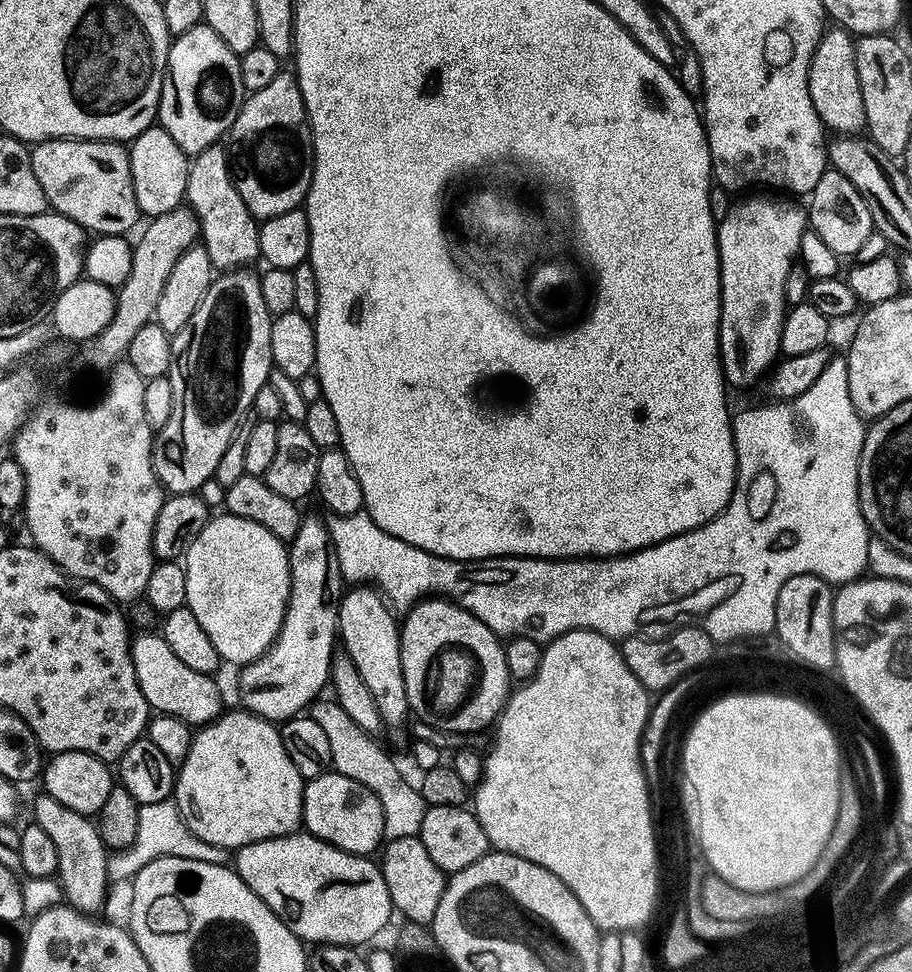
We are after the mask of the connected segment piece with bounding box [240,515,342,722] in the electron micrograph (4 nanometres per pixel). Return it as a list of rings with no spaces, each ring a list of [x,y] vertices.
[[[305,515],[303,519],[301,519],[300,525],[298,526],[298,534],[294,534],[294,538],[287,545],[287,549],[288,565],[290,566],[290,594],[288,595],[288,605],[284,611],[284,621],[278,630],[276,641],[271,644],[267,650],[262,653],[259,658],[257,658],[257,660],[243,665],[241,672],[244,673],[240,676],[240,684],[245,688],[243,707],[247,709],[247,711],[253,712],[255,716],[261,716],[264,720],[270,720],[273,722],[283,722],[285,720],[291,720],[293,716],[301,715],[301,713],[303,713],[305,709],[307,709],[309,705],[311,705],[313,701],[319,697],[316,695],[318,695],[324,687],[326,689],[329,687],[334,661],[334,654],[332,654],[332,651],[335,650],[336,646],[338,648],[338,629],[340,626],[339,610],[342,597],[342,589],[340,590],[340,584],[342,585],[342,577],[340,574],[340,567],[336,561],[336,550],[332,547],[332,535],[330,534],[327,523],[325,523],[323,519],[320,521],[316,516]]]

